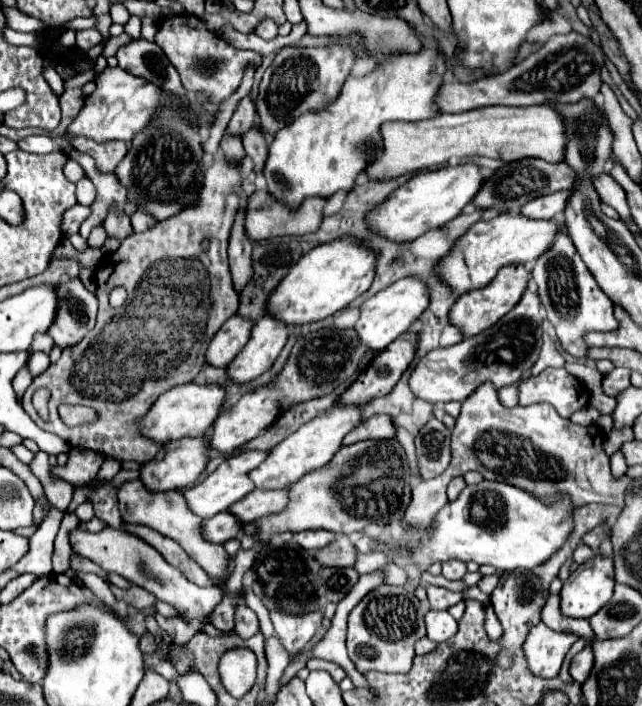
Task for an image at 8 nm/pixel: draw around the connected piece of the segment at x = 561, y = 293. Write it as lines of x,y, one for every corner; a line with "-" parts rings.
566,233
554,241
552,249
546,251
532,269
532,279
538,285
538,297
542,307
548,313
548,321
554,327
556,339
560,347
570,353
572,357
584,359
588,345
584,341
586,333
592,331
616,331
618,319
614,317
614,305
610,305
610,299
594,285
594,277
590,277
590,271
586,269
582,257
574,249
574,243
568,239

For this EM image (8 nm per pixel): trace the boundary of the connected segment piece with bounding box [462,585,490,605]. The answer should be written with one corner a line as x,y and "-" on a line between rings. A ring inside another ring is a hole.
477,585
466,587
466,589
462,591
462,597
464,597
464,601
468,601
468,599
476,599
476,601
480,601
480,603
484,605
490,602
490,596
482,593
482,591
478,589

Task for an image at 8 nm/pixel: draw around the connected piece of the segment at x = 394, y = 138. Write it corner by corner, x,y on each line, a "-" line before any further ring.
550,105
478,107
478,109
464,111
464,113
442,113
434,119
416,121
416,123
392,121
392,123
382,125
382,135
384,135
384,147
376,151
374,161
366,169
370,179
392,179
392,177
400,177
404,173
416,171
416,169
444,165
450,159
458,161
458,159
474,157
474,155
502,159
502,161
518,161
518,159
534,157
534,159
544,159
548,163
560,163
560,161
564,161
564,151
566,151
566,143
568,143
566,129
564,129
564,117

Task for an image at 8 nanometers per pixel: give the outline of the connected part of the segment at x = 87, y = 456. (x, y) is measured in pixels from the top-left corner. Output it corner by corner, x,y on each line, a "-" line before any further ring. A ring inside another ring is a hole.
70,449
70,459
64,467
52,467
52,473
73,486
91,483
98,473
104,457
90,449

